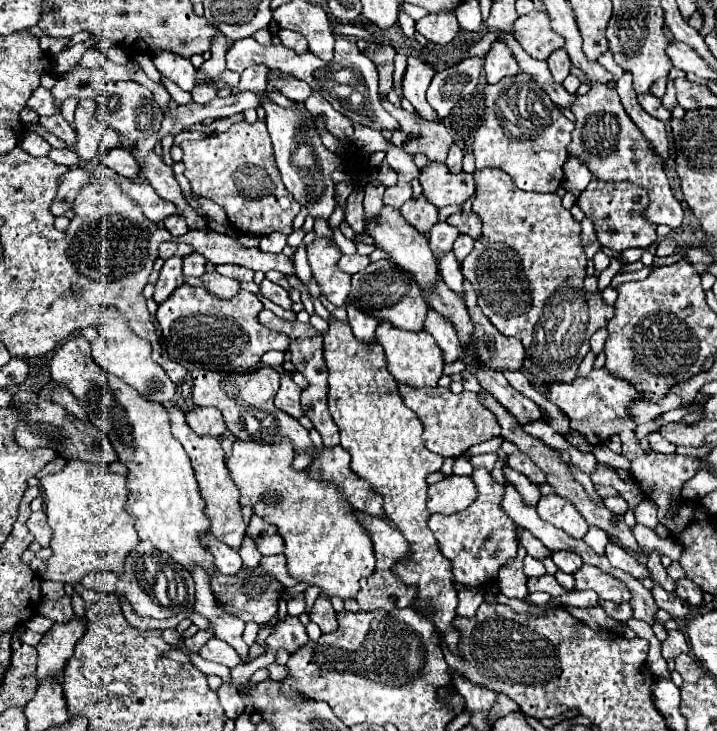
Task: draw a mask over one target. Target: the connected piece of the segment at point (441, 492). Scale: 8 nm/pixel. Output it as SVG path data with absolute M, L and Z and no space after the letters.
M448 477L428 487L428 511L450 515L466 509L476 497L472 477Z

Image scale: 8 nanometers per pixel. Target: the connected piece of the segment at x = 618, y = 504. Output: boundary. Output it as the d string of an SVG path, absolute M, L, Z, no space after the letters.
M606 497L606 499L604 499L604 505L606 505L612 513L616 513L616 515L624 515L624 513L628 511L628 503L626 503L622 497Z

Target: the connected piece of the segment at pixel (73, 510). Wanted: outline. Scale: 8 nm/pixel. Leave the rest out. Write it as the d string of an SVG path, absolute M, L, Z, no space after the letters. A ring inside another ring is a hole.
M72 459L60 473L42 477L42 489L46 491L48 525L54 531L50 541L54 553L46 561L46 579L76 583L90 571L122 575L126 557L140 541L132 517L124 509L128 499L126 477L114 475L106 465Z

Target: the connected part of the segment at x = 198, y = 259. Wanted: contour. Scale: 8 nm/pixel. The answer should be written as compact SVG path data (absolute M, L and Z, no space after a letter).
M192 253L184 259L184 269L182 273L188 277L188 275L202 275L206 269L204 269L204 257L200 253Z

